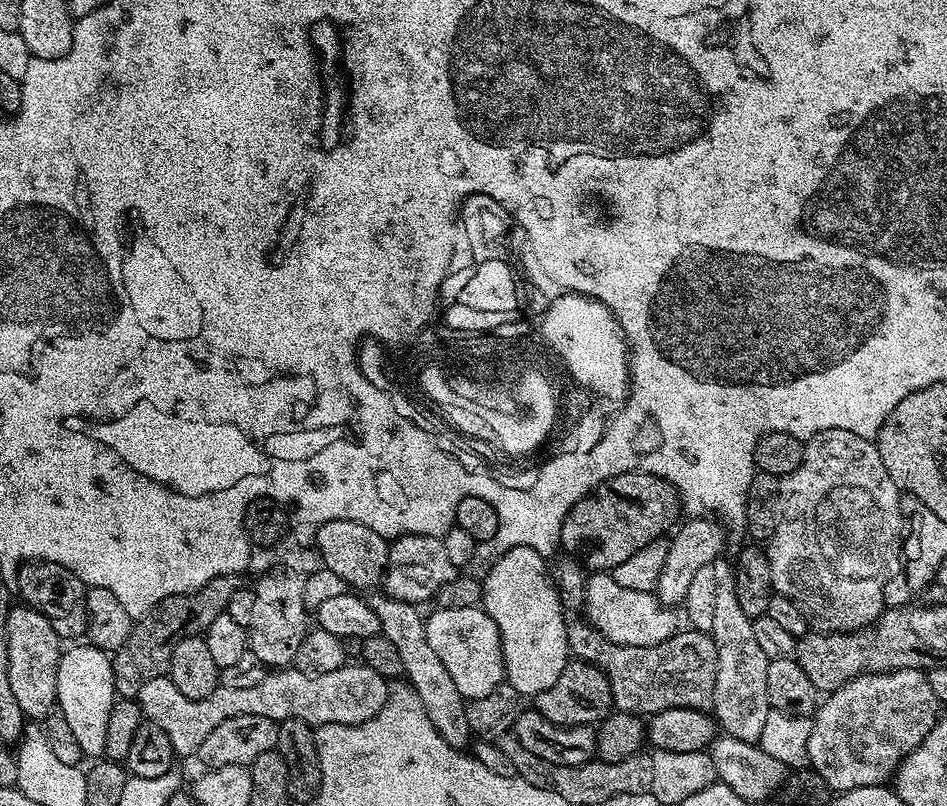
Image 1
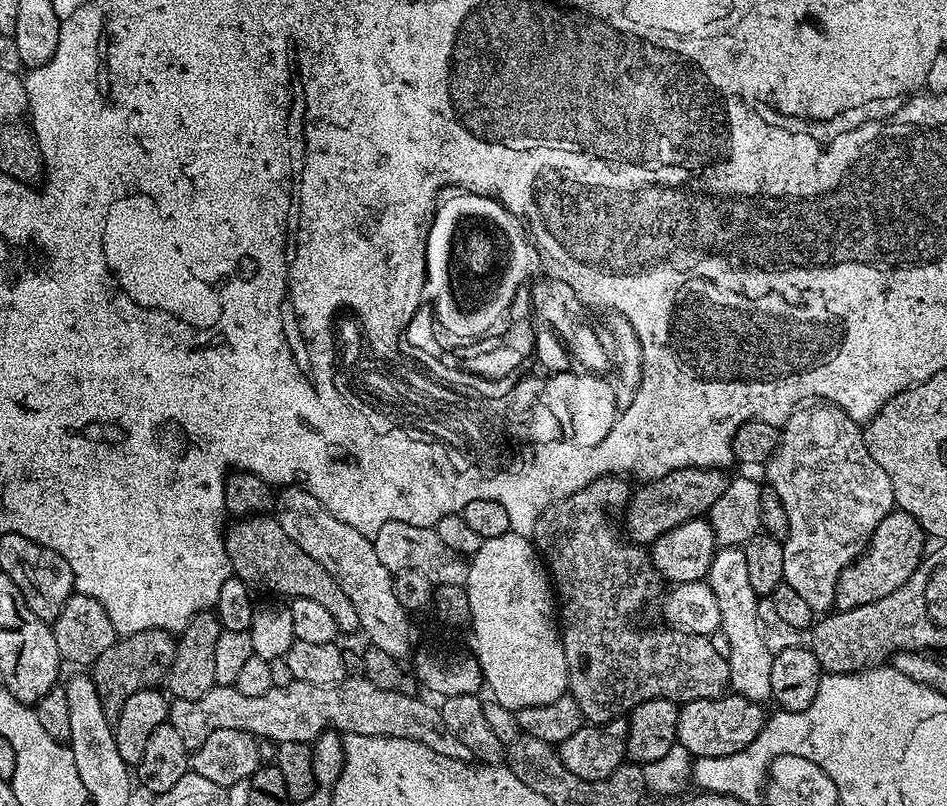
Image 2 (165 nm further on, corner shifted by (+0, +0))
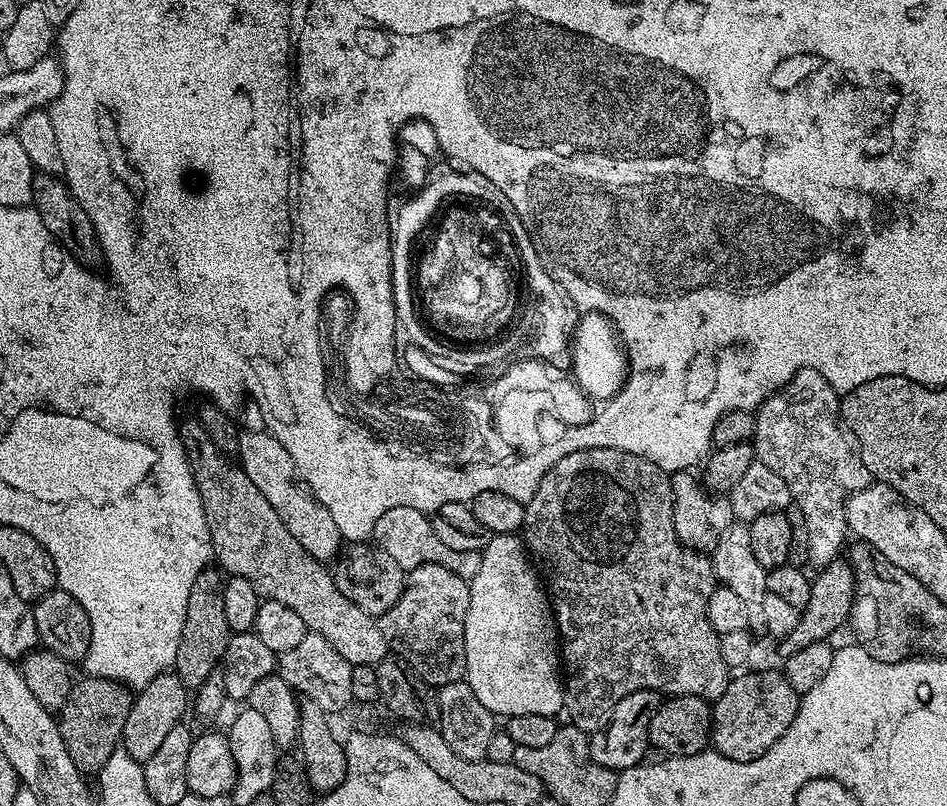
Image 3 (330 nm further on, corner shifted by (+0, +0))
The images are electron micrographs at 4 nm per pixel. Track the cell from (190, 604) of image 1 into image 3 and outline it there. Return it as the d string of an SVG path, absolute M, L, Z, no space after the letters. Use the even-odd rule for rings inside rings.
M97 676L83 679L73 683L70 698L66 698L66 706L62 706L58 713L58 723L66 750L70 758L74 758L74 766L78 766L78 770L85 774L99 774L106 766L110 754L121 743L126 714L130 714L134 696L117 680Z

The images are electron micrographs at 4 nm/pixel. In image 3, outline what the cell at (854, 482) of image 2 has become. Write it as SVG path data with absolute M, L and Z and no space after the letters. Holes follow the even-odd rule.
M800 368L788 384L761 402L754 415L756 433L752 435L750 443L756 449L757 461L770 466L770 470L774 470L774 474L778 474L778 478L782 478L782 482L790 486L792 503L802 510L805 518L809 538L809 561L813 565L816 563L816 566L829 564L841 555L845 547L844 536L849 535L844 513L848 498L868 487L874 480L866 470L866 462L862 462L862 454L858 450L854 434L840 417L840 396L832 389L830 382L826 382L826 378L818 374L818 370Z

